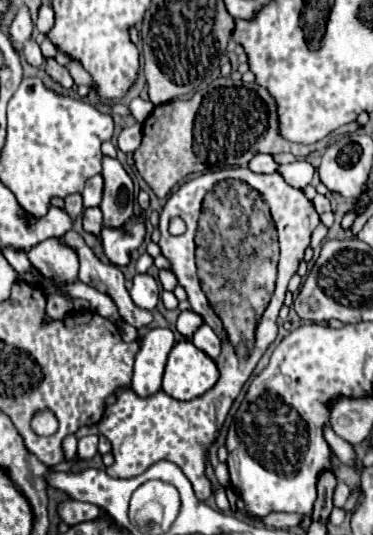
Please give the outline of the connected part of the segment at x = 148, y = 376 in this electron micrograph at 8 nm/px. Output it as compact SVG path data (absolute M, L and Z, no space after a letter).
M155 328L143 334L139 352L135 356L135 370L131 380L131 388L135 390L135 394L151 396L161 390L163 368L173 344L175 338L169 328Z

